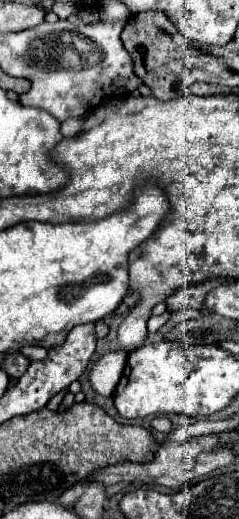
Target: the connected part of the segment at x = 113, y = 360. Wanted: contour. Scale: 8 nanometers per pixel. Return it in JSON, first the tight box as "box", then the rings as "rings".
{"box":[88,351,128,396],"rings":[[[115,351],[103,355],[98,362],[94,362],[90,374],[88,374],[88,382],[90,386],[102,394],[102,396],[112,396],[120,374],[126,366],[128,354],[124,351]]]}

